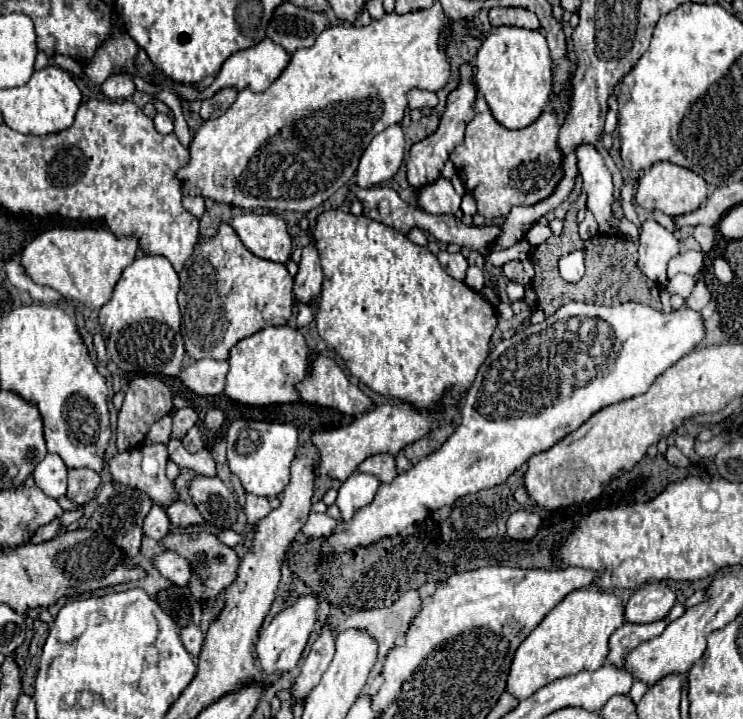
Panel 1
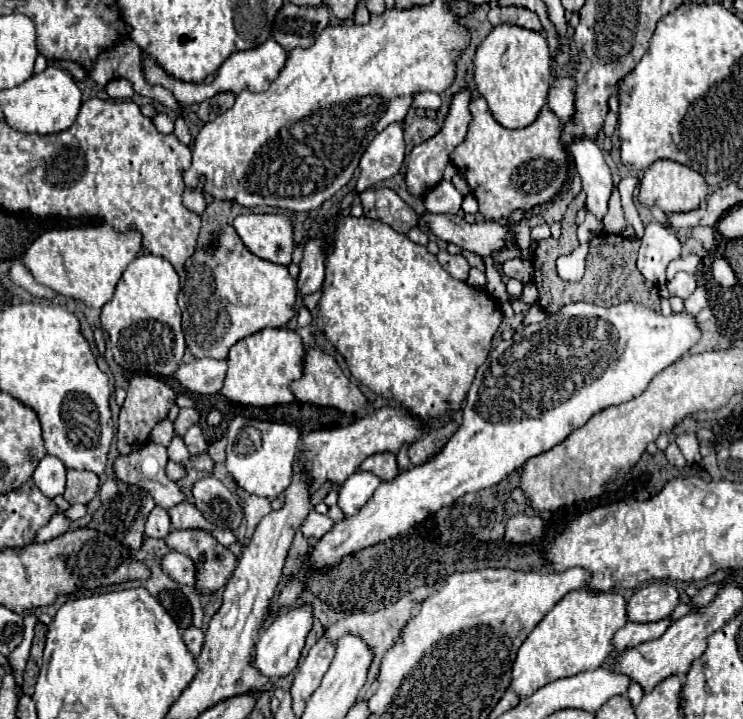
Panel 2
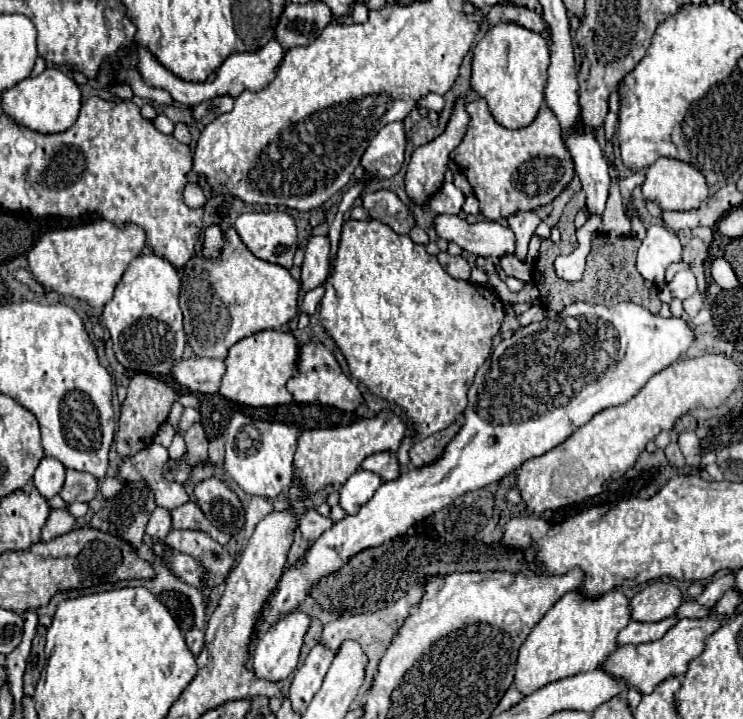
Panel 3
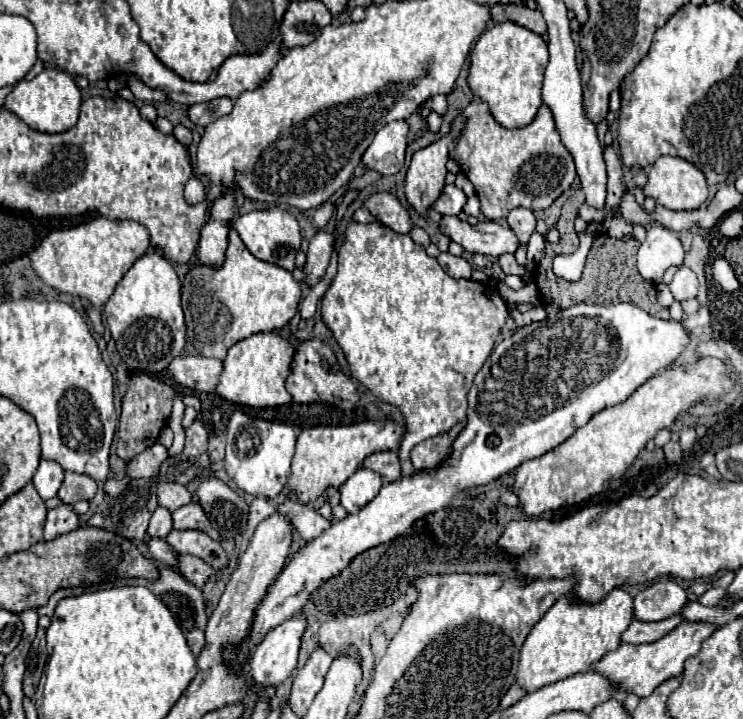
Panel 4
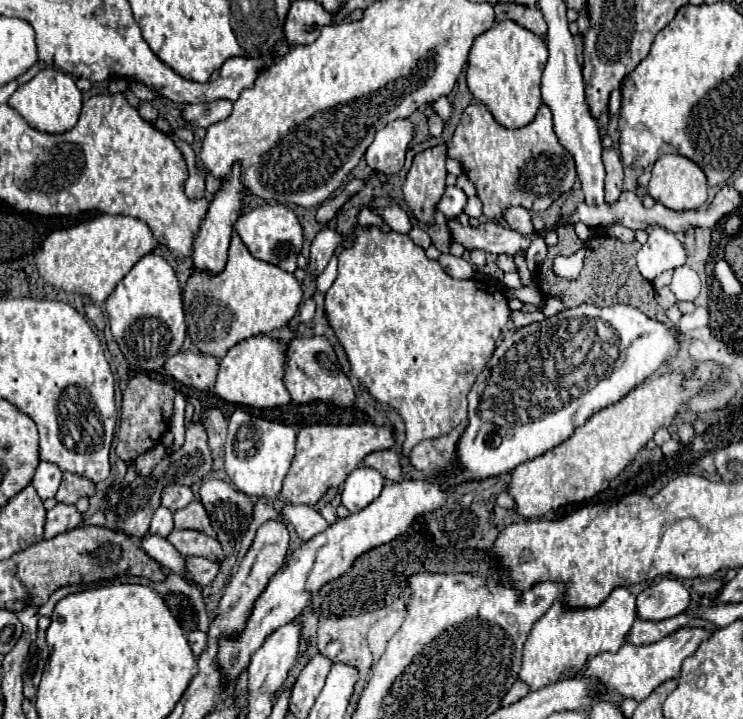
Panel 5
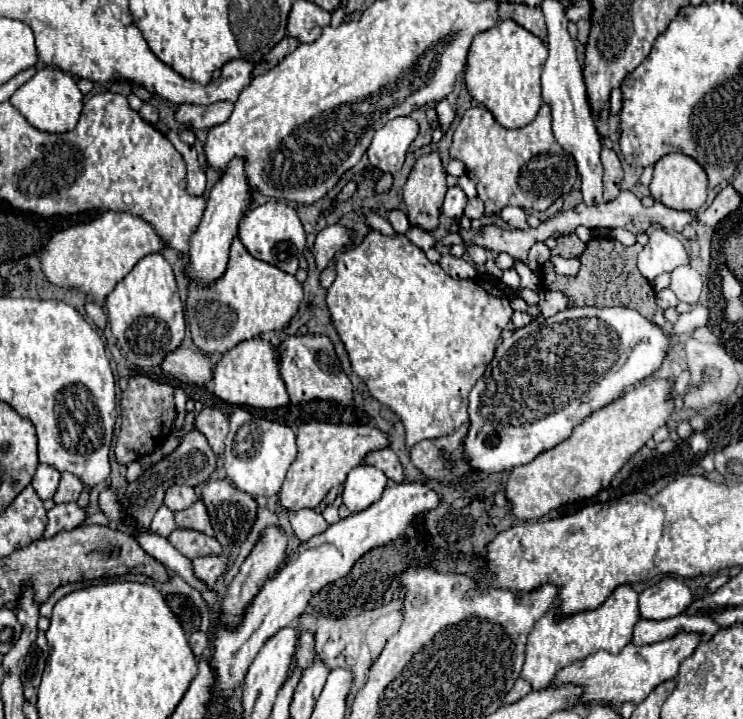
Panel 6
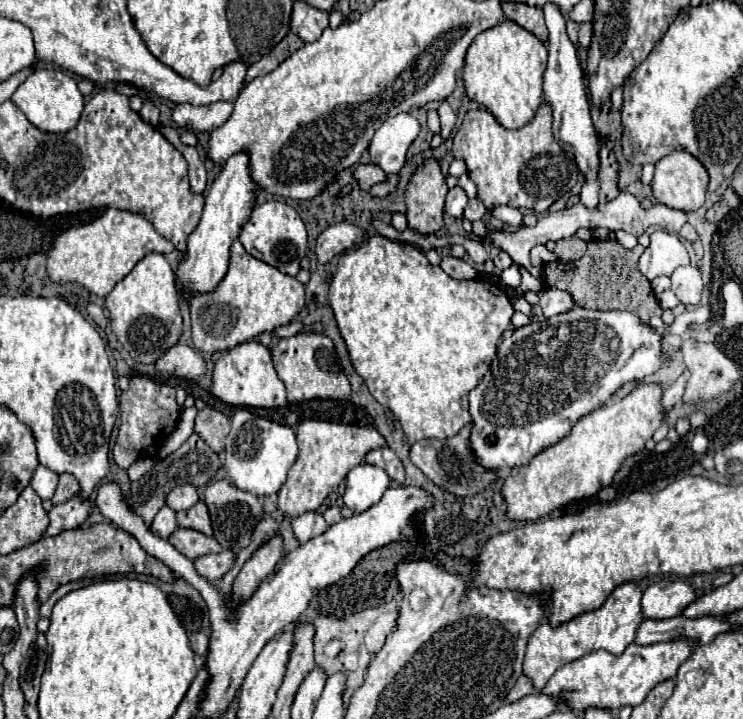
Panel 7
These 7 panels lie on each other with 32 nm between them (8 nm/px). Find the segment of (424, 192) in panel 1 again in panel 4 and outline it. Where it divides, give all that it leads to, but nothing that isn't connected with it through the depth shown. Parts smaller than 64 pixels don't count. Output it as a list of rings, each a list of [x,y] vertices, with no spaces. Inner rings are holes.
[[[446,184],[442,194],[436,198],[432,208],[444,216],[458,216],[466,204],[466,196],[454,184]]]

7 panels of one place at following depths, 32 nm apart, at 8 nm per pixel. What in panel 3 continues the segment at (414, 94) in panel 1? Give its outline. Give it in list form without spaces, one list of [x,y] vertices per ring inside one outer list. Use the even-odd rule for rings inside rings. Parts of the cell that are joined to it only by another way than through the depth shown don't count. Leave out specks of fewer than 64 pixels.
[[[426,94],[416,102],[418,108],[428,108],[428,110],[442,110],[444,108],[444,100],[440,94]]]

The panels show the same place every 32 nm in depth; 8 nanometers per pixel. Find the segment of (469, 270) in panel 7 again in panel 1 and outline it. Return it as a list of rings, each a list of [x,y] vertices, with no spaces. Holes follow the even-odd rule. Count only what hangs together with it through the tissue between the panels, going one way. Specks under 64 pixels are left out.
[[[440,252],[438,254],[438,260],[442,264],[442,268],[456,280],[464,280],[466,276],[466,270],[468,270],[468,262],[462,254],[450,254],[450,252]]]

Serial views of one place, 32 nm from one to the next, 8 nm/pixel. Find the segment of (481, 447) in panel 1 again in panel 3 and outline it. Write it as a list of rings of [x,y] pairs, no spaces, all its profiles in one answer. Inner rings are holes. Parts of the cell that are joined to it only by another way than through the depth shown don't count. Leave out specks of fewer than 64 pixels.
[[[576,302],[564,308],[558,314],[548,314],[542,322],[534,322],[530,326],[518,328],[512,338],[502,340],[488,360],[478,368],[476,378],[468,390],[468,406],[464,410],[464,424],[460,432],[450,440],[444,456],[426,464],[424,468],[412,468],[400,474],[392,482],[382,482],[372,500],[360,508],[358,514],[346,516],[336,522],[330,530],[326,530],[306,552],[306,556],[278,582],[278,588],[266,602],[266,608],[260,616],[262,626],[272,626],[288,612],[296,610],[310,588],[322,578],[352,558],[354,554],[380,546],[386,540],[402,536],[412,524],[428,518],[430,514],[450,506],[458,496],[480,490],[502,480],[506,474],[520,468],[526,460],[536,458],[562,444],[574,430],[584,426],[594,414],[604,408],[618,406],[628,402],[644,384],[676,362],[696,340],[696,332],[690,326],[688,318],[662,318],[660,314],[652,314],[648,308],[638,306],[634,302],[620,302],[618,306],[596,306],[586,302]]]

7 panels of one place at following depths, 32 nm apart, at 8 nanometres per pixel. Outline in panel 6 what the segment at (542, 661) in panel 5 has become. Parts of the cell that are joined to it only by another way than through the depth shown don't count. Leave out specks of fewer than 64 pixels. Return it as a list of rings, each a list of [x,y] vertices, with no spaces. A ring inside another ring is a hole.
[[[618,586],[608,600],[598,606],[596,610],[584,610],[570,616],[560,616],[556,606],[552,606],[534,626],[526,642],[526,658],[520,676],[532,684],[532,690],[546,688],[554,678],[556,672],[568,664],[580,662],[598,650],[606,650],[618,654],[632,638],[634,624],[640,620],[638,612],[638,594],[632,586]]]

